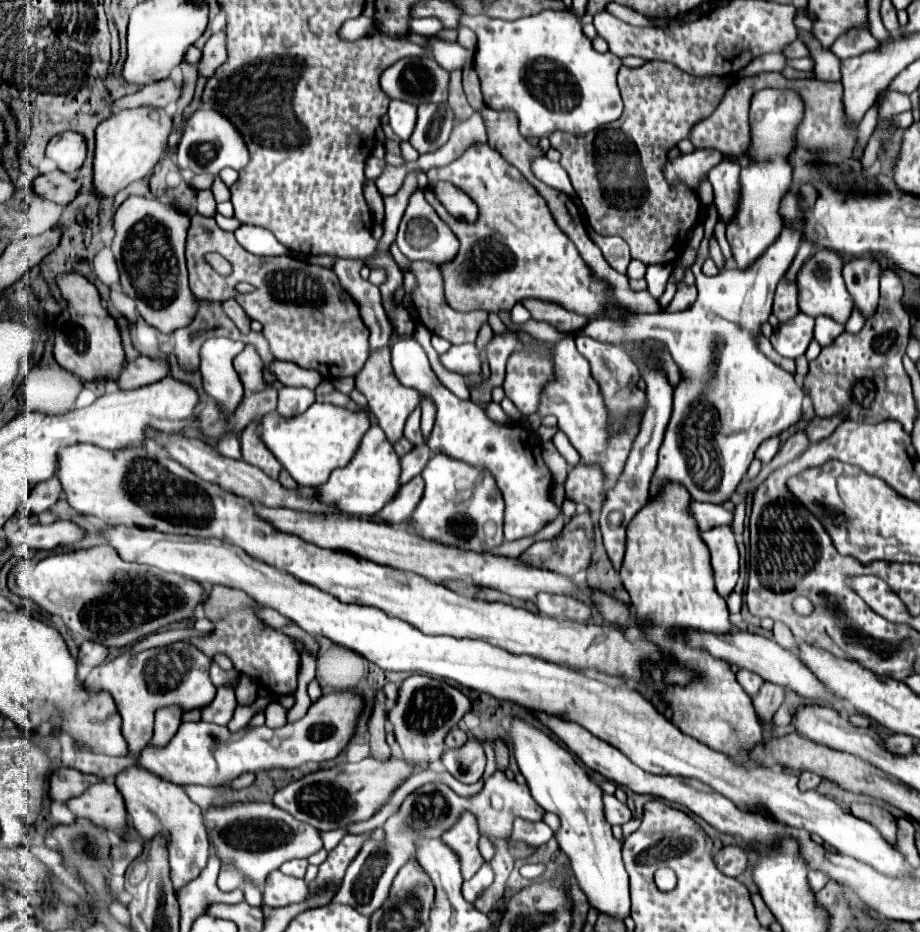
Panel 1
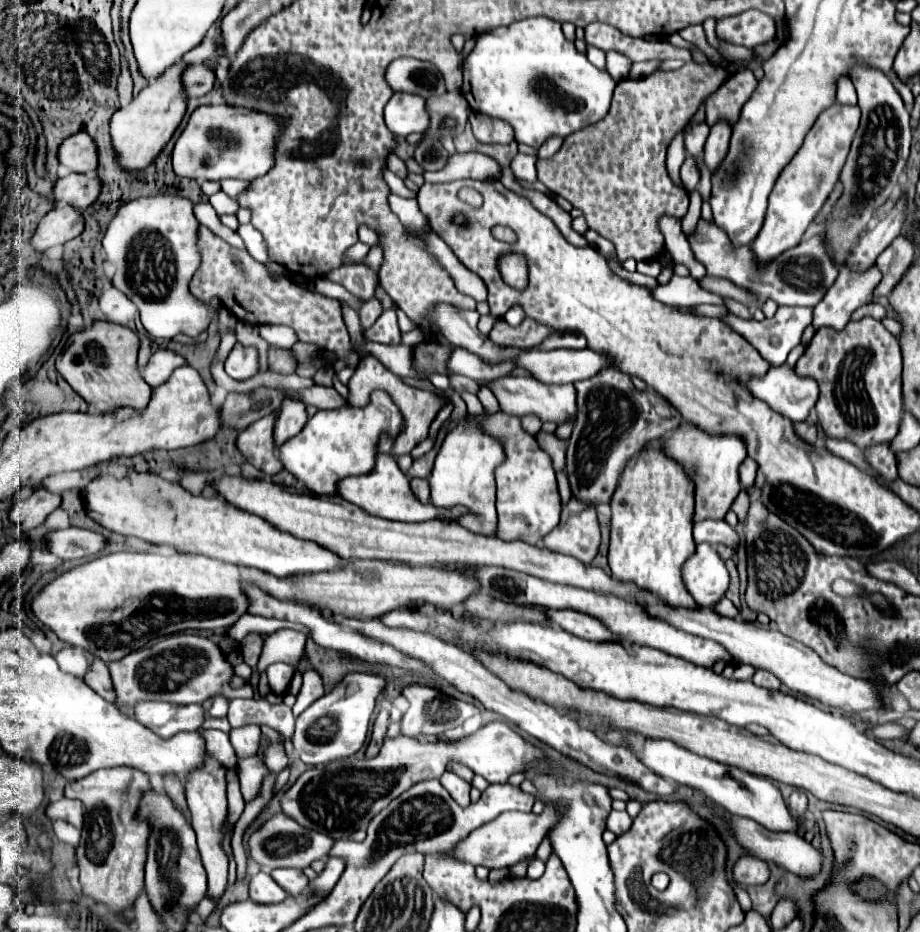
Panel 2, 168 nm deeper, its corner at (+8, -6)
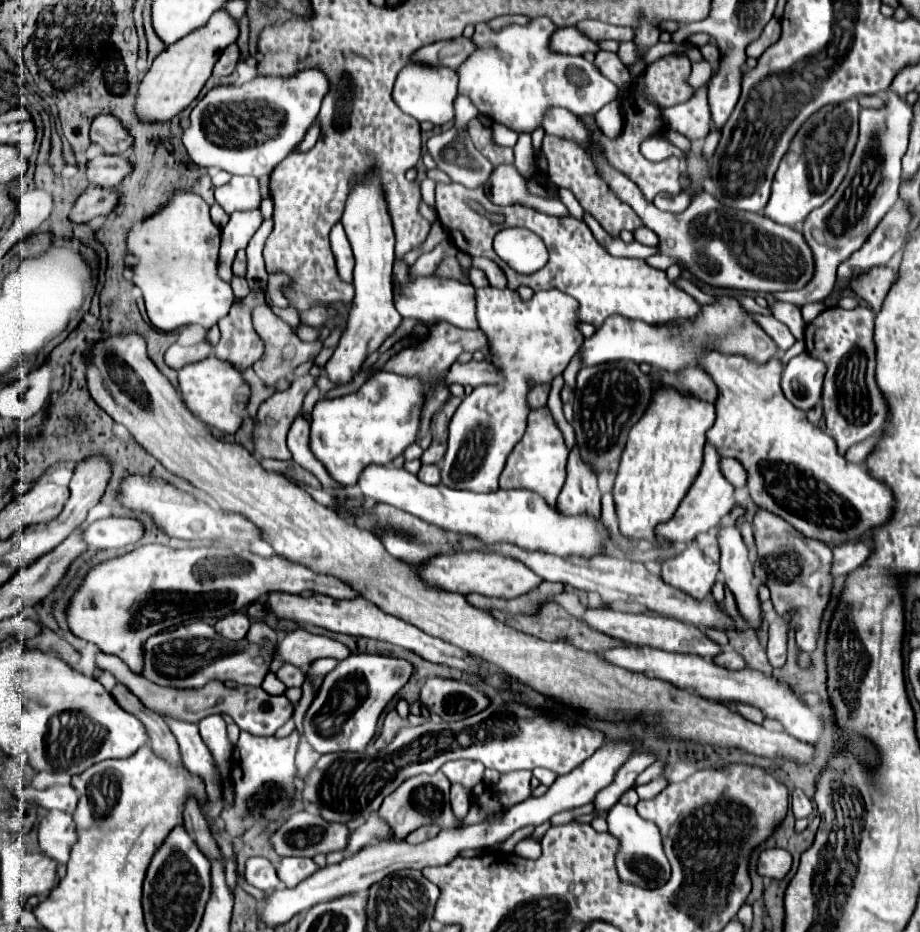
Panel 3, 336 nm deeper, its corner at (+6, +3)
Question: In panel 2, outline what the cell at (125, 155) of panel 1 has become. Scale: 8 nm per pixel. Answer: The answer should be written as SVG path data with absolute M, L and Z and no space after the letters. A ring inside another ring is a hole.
M172 65L154 85L144 87L138 97L134 97L128 105L120 107L110 119L110 139L116 155L116 163L122 171L138 171L146 169L156 155L164 149L164 145L172 139L176 127L180 125L186 111L186 95L180 85L182 65Z

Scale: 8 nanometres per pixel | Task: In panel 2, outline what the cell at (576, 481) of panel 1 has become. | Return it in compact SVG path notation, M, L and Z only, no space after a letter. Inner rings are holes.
M602 371L592 381L576 383L578 415L566 451L566 475L572 495L584 503L610 503L618 487L620 475L628 461L640 453L646 443L656 443L668 431L680 425L680 413L668 407L672 417L658 417L658 395L642 395L636 391L628 375L620 371Z

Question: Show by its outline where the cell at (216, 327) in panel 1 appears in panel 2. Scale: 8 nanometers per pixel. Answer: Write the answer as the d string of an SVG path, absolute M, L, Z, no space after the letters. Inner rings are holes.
M222 309L218 313L218 327L220 327L220 335L226 331L226 329L234 329L236 325L236 317L228 311L228 309Z

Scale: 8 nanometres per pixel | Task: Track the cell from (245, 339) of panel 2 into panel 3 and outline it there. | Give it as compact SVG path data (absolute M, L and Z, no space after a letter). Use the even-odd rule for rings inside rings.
M246 368L246 370L244 370L244 378L250 382L250 388L252 388L252 396L250 396L250 404L248 404L248 414L250 414L252 420L256 420L256 412L258 412L260 404L274 394L274 388L268 388L268 386L254 374L252 368Z

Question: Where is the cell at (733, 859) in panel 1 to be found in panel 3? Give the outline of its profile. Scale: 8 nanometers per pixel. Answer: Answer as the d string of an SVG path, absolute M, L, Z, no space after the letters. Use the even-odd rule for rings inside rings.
M772 848L764 850L758 860L758 874L768 878L784 878L792 866L792 856L788 850Z

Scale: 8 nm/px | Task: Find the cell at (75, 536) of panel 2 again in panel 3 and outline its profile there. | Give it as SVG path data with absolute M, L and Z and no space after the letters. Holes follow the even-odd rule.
M104 518L84 528L84 540L92 550L126 548L140 542L144 522L136 518Z

